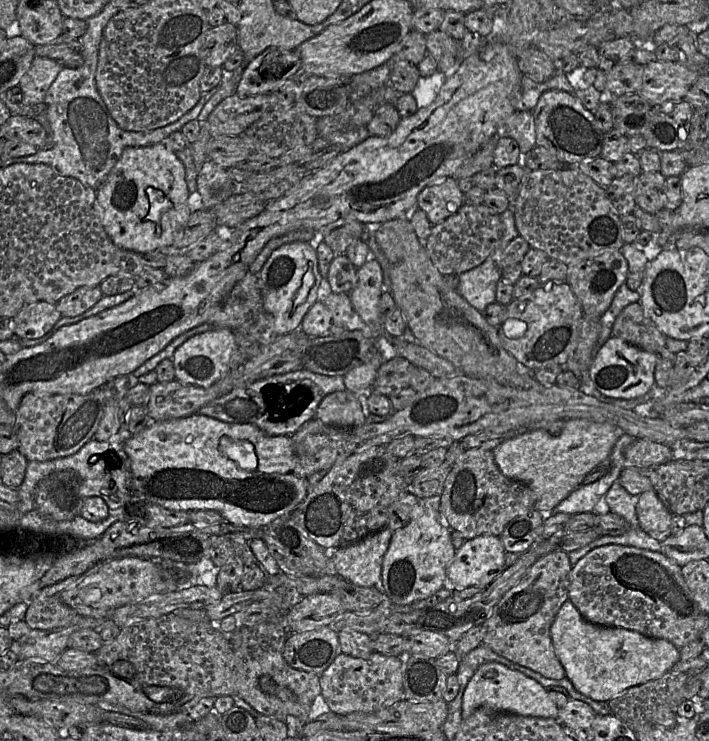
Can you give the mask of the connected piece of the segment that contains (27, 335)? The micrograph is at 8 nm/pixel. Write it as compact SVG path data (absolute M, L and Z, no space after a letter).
M38 301L22 308L13 318L14 338L30 340L44 336L62 317L53 303Z

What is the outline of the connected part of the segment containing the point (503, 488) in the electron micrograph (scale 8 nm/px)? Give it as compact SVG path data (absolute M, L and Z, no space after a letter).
M482 448L465 450L454 463L441 493L441 512L451 531L456 530L466 539L482 535L500 536L505 526L514 518L535 508L535 494L526 484L506 477L498 468L493 451Z

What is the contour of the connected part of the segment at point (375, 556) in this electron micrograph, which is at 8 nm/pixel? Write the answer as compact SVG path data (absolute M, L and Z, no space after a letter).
M383 528L375 533L331 551L333 572L361 587L375 587L382 582L383 557L393 531Z

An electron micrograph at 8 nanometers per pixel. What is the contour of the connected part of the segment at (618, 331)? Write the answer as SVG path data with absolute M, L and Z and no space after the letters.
M640 302L629 304L621 311L613 324L612 336L652 353L666 347L667 336L645 313Z

